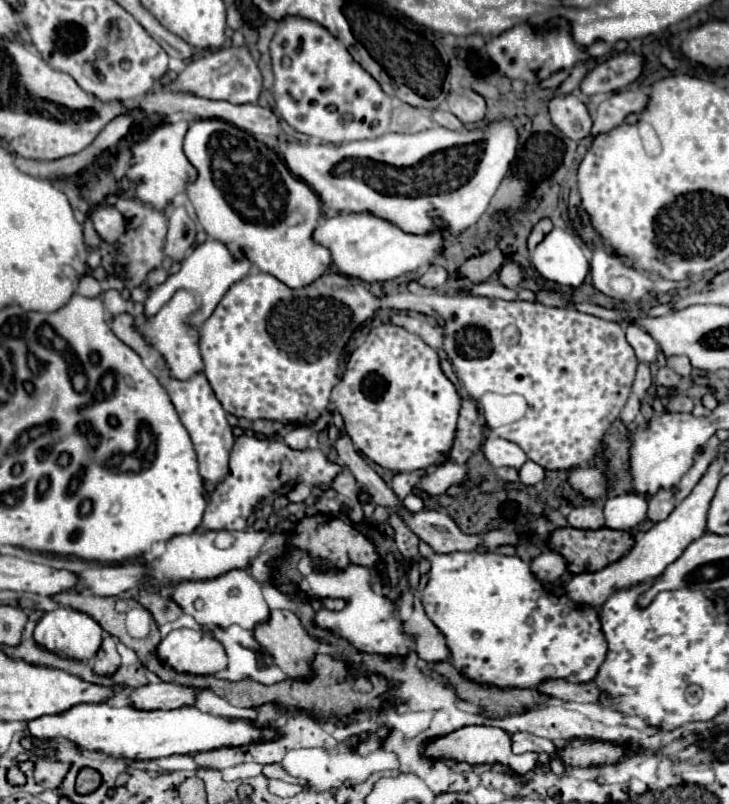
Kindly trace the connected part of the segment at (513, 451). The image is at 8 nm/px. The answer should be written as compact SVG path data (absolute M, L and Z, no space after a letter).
M489 435L483 443L483 455L489 461L491 467L513 467L513 469L521 469L521 465L527 461L527 455L523 453L521 447L517 447L515 443Z

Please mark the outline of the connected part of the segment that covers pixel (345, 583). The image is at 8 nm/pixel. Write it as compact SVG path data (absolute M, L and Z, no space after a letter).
M347 567L345 573L319 573L313 571L307 581L311 583L311 589L307 589L307 601L317 601L323 597L339 597L347 601L347 607L339 613L327 611L319 607L315 623L319 627L325 627L345 639L349 639L359 651L365 653L385 653L385 655L405 655L407 653L407 643L403 641L403 631L401 623L397 619L397 605L375 593L373 583L371 583L371 569L367 567Z

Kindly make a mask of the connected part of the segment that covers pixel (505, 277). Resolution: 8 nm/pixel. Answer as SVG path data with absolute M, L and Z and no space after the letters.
M505 263L499 271L499 281L509 289L519 289L523 281L523 271L517 263Z

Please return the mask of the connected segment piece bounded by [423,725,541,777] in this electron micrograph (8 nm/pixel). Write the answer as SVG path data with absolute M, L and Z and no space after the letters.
M471 725L471 727L461 727L457 731L451 731L449 735L441 735L441 739L431 739L425 745L425 755L427 759L449 759L457 763L469 763L469 765L501 765L503 769L511 771L515 777L521 777L529 771L535 771L541 767L539 755L529 751L515 755L511 751L511 735L505 733L503 729L497 727L485 727L485 725Z

